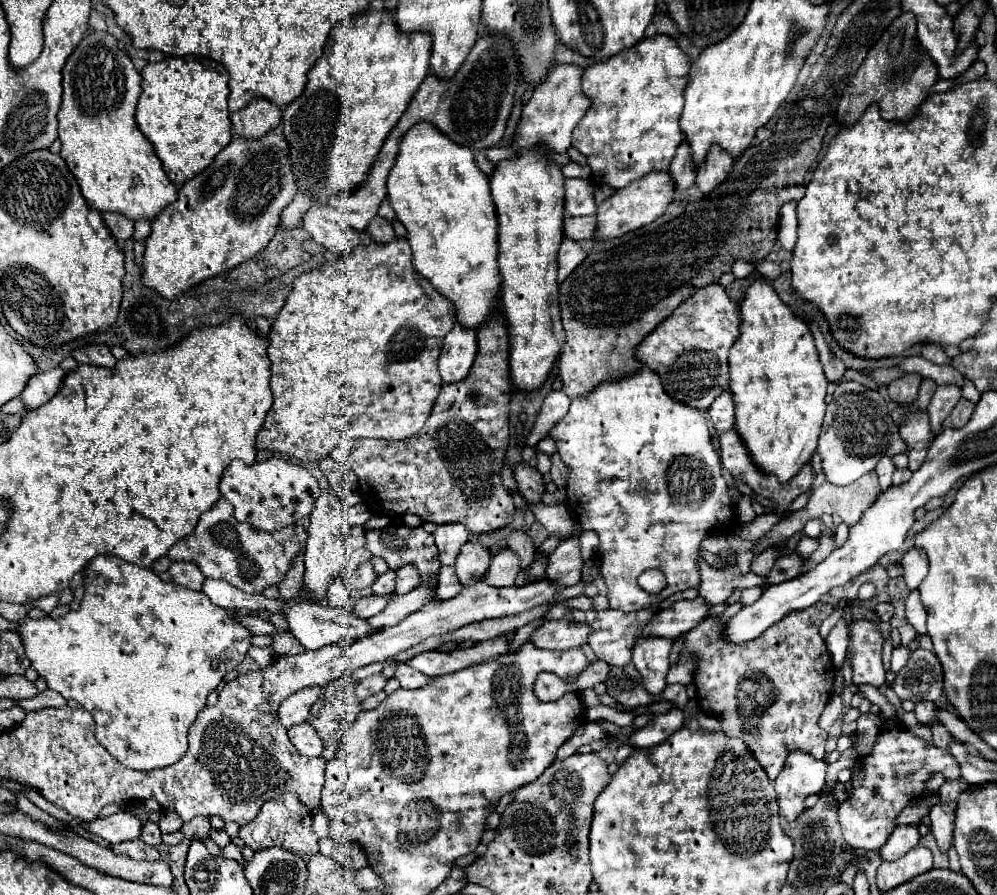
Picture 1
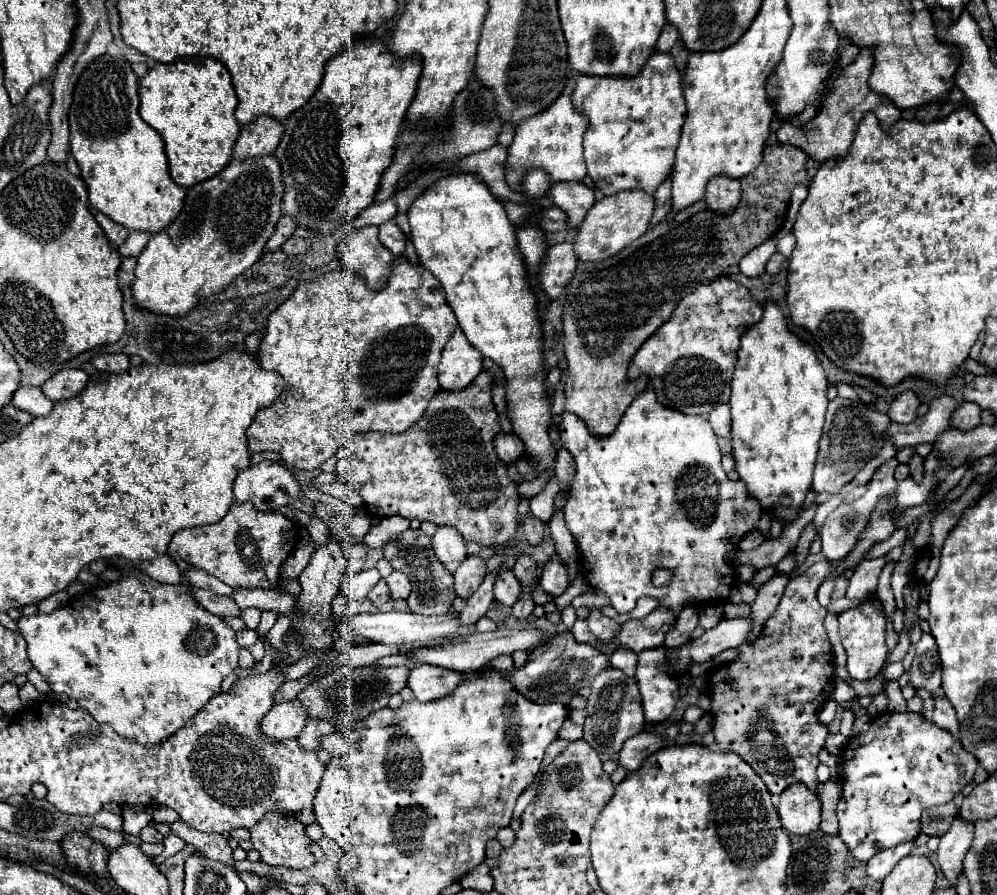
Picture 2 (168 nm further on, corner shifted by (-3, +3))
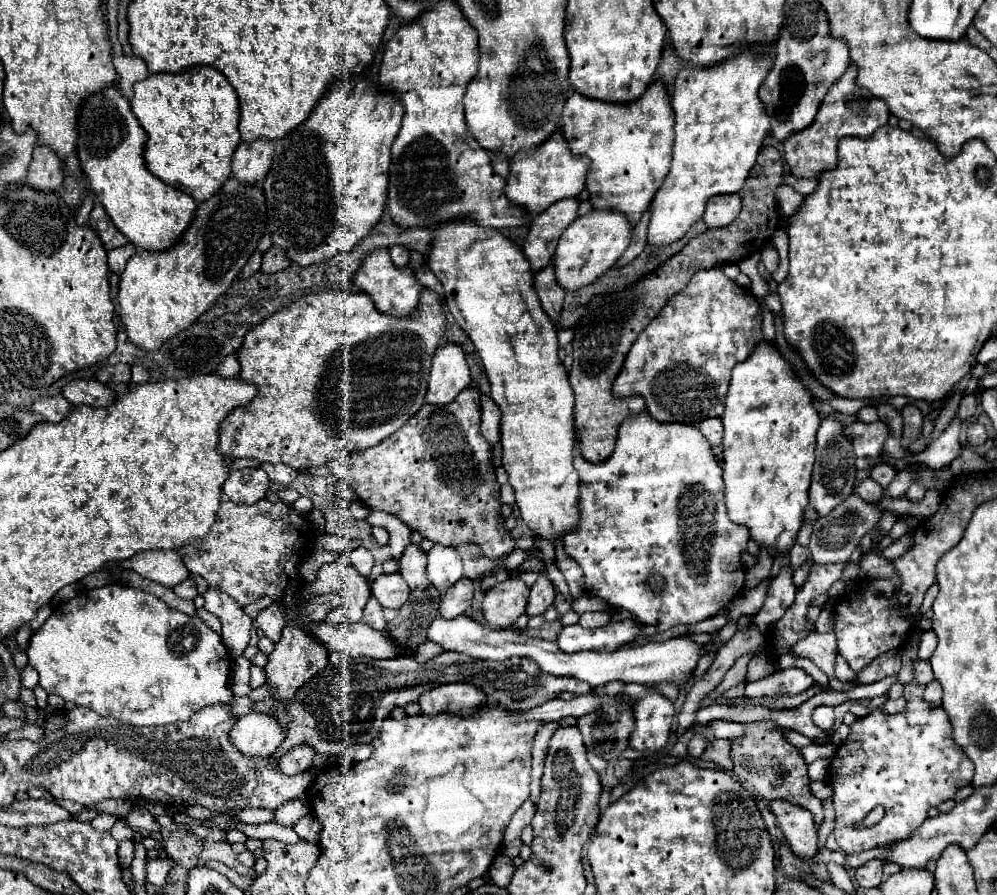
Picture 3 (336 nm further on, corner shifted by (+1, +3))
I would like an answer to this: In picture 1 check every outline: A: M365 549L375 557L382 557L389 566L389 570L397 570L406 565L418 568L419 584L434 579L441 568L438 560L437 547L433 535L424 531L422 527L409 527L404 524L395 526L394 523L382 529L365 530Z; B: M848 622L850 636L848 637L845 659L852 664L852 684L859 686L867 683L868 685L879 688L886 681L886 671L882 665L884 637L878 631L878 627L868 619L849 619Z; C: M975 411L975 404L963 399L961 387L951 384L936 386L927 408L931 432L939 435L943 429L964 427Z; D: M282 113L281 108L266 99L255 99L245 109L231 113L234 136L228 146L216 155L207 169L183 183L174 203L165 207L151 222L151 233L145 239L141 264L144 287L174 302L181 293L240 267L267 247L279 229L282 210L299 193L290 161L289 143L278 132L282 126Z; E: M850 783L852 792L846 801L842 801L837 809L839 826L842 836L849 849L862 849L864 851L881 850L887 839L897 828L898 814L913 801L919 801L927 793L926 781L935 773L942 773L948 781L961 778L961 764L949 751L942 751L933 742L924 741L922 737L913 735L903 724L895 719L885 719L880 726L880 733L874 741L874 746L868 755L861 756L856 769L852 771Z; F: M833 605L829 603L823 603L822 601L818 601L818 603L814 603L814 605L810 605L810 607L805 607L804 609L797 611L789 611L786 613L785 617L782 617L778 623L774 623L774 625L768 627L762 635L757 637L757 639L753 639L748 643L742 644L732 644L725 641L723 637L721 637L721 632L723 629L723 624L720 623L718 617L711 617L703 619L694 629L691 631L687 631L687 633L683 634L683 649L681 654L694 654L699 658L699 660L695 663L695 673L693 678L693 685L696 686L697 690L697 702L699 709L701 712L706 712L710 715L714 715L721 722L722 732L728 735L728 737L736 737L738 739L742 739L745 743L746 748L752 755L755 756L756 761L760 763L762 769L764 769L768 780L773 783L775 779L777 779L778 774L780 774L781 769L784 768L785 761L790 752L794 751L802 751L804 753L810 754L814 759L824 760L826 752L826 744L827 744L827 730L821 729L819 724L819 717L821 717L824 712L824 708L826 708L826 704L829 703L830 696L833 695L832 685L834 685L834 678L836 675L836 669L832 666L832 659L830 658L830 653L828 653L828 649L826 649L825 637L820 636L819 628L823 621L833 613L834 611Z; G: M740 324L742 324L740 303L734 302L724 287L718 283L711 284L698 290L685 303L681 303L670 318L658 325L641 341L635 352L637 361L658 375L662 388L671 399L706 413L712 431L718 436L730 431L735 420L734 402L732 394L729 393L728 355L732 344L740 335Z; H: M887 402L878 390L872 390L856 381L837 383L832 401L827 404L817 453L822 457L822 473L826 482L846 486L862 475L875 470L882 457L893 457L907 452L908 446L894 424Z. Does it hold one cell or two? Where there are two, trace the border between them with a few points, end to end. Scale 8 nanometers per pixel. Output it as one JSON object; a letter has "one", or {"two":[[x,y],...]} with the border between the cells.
{"A":"one","B":"one","C":{"two":[[962,399],[943,419],[941,423],[943,428]]},"D":{"two":[[277,131],[270,130],[260,138],[242,138],[234,135]]},"E":"one","F":"one","G":{"two":[[728,390],[723,391],[709,405],[706,412]]},"H":"one"}

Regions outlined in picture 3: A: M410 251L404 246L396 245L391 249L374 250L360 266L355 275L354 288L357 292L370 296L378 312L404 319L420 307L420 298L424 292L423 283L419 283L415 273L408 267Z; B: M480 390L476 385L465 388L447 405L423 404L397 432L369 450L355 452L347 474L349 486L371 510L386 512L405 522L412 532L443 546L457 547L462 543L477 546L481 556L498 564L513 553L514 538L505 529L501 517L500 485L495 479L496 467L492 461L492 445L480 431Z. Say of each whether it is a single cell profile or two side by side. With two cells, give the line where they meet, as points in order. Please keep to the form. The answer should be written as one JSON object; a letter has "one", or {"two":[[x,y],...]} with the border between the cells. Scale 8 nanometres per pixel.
{"A":{"two":[[388,249],[389,259],[395,266],[407,267]]},"B":"one"}

